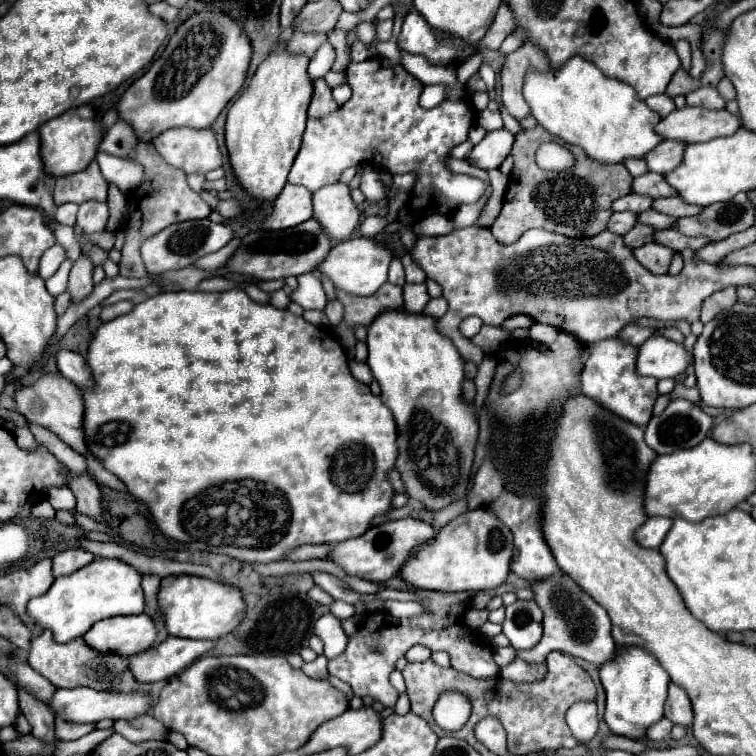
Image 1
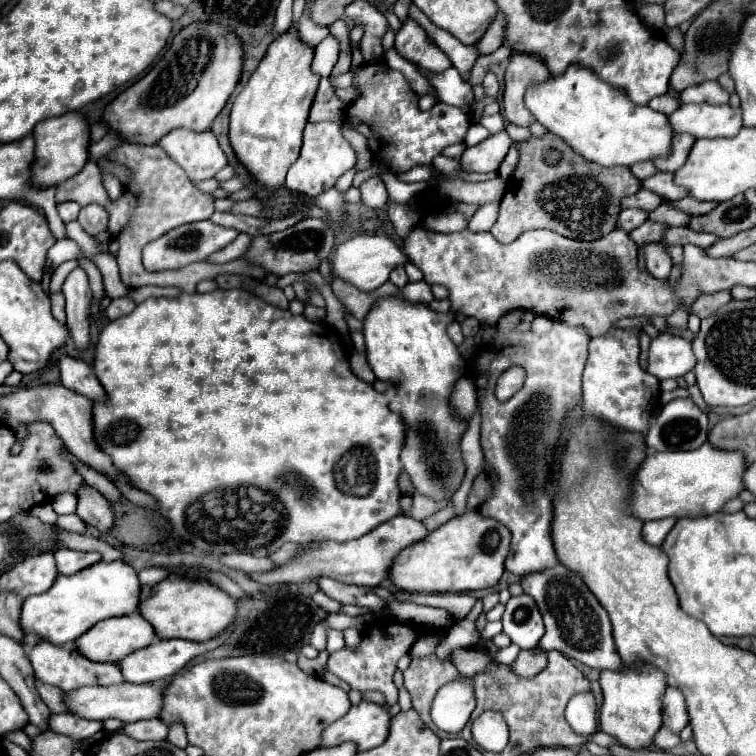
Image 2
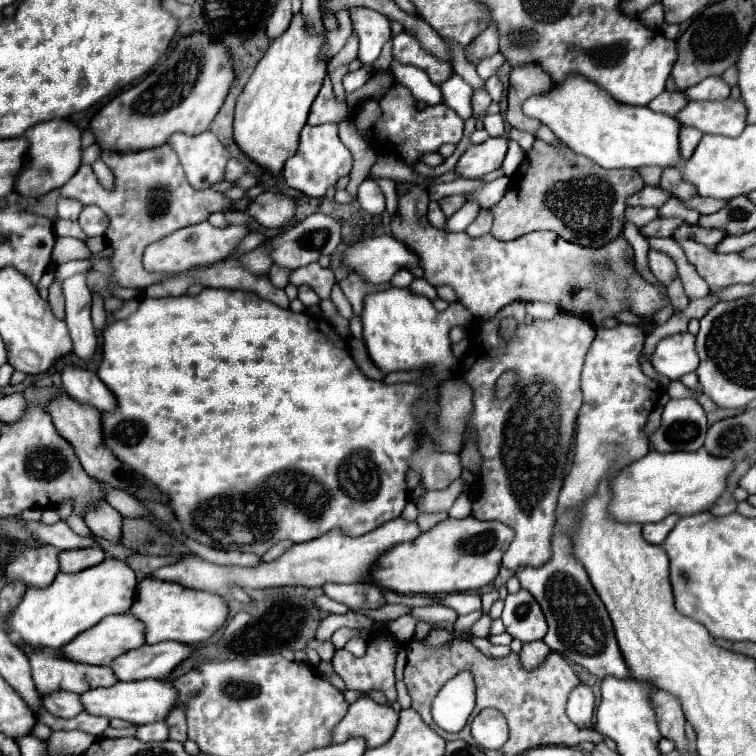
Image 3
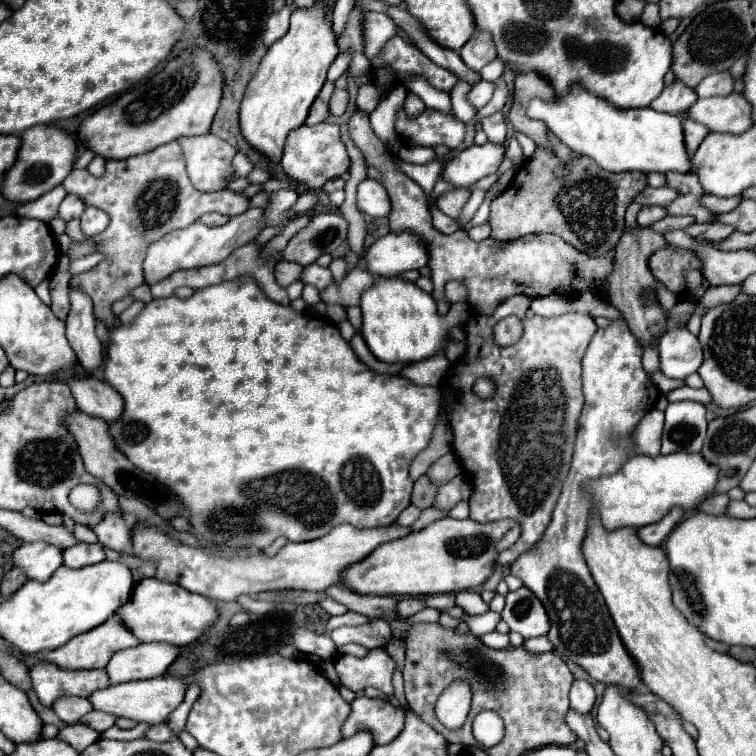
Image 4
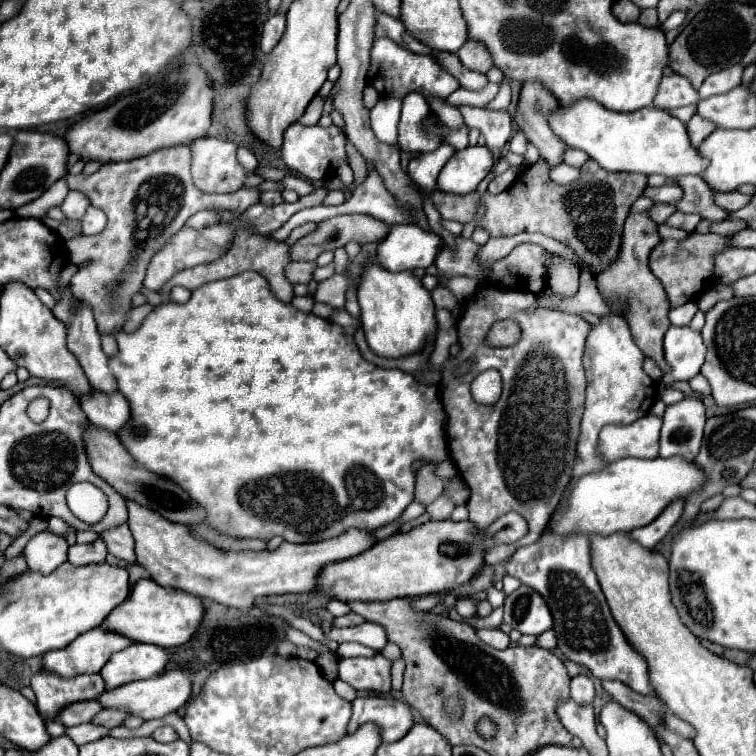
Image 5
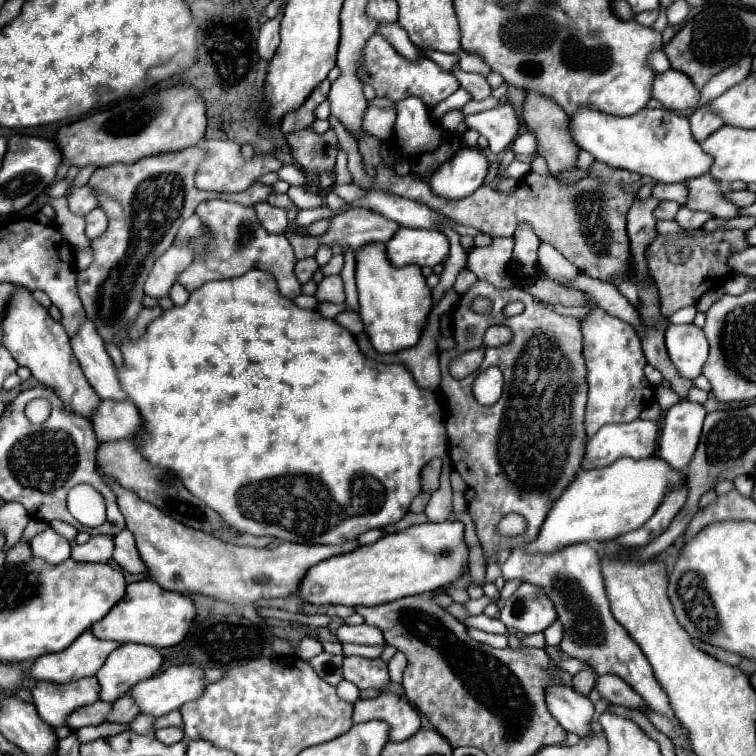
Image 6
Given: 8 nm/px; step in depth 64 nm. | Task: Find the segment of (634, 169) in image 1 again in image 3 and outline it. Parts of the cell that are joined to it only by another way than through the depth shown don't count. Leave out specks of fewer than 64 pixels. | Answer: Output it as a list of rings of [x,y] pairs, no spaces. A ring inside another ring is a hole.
[[[640,168],[638,172],[644,176],[644,182],[648,186],[658,186],[660,184],[660,178],[662,178],[662,170],[660,168]]]

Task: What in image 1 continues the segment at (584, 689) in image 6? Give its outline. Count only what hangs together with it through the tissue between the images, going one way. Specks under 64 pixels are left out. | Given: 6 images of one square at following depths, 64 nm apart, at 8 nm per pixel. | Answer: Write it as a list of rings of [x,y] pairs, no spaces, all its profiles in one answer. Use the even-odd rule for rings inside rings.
[[[580,700],[574,702],[566,712],[566,722],[580,742],[588,742],[598,732],[598,716],[596,716],[596,702]]]

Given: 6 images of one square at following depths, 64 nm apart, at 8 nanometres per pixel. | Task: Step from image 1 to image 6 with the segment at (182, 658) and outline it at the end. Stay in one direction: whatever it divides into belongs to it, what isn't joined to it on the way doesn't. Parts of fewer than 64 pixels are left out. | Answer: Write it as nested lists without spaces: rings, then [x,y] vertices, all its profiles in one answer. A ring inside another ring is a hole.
[[[122,644],[118,646],[96,672],[100,684],[100,700],[116,702],[140,680],[152,676],[162,664],[162,656],[152,646]]]

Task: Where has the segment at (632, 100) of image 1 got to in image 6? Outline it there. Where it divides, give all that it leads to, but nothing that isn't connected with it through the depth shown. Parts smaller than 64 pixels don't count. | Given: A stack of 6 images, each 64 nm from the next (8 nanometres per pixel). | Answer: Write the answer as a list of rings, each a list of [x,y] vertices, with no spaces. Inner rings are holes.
[[[582,108],[576,116],[570,116],[570,132],[574,142],[590,152],[596,160],[610,164],[612,168],[632,170],[640,176],[648,176],[656,182],[686,182],[706,174],[712,168],[712,156],[700,150],[700,144],[690,132],[690,122],[672,110],[644,108],[636,116],[604,116],[592,108]]]

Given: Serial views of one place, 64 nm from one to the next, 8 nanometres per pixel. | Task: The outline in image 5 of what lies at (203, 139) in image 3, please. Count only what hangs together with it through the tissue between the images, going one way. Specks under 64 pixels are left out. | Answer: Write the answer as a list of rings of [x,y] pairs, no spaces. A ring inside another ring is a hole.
[[[200,138],[200,140],[192,142],[190,148],[192,148],[192,178],[194,178],[194,184],[202,192],[220,192],[220,194],[236,192],[236,190],[244,188],[248,174],[252,174],[252,172],[244,170],[242,164],[236,160],[238,146],[230,140]]]

